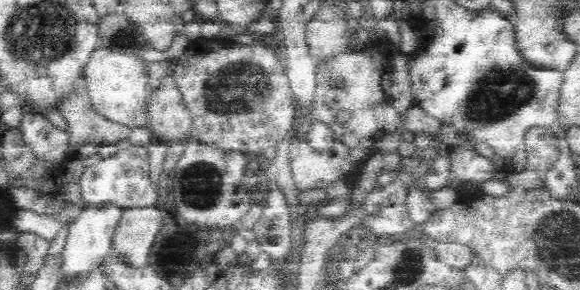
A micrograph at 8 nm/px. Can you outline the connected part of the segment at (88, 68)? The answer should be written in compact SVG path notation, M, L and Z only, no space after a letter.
M110 48L94 49L92 56L83 68L82 74L87 86L92 108L109 120L128 128L147 126L146 114L146 66L134 54L122 54Z

